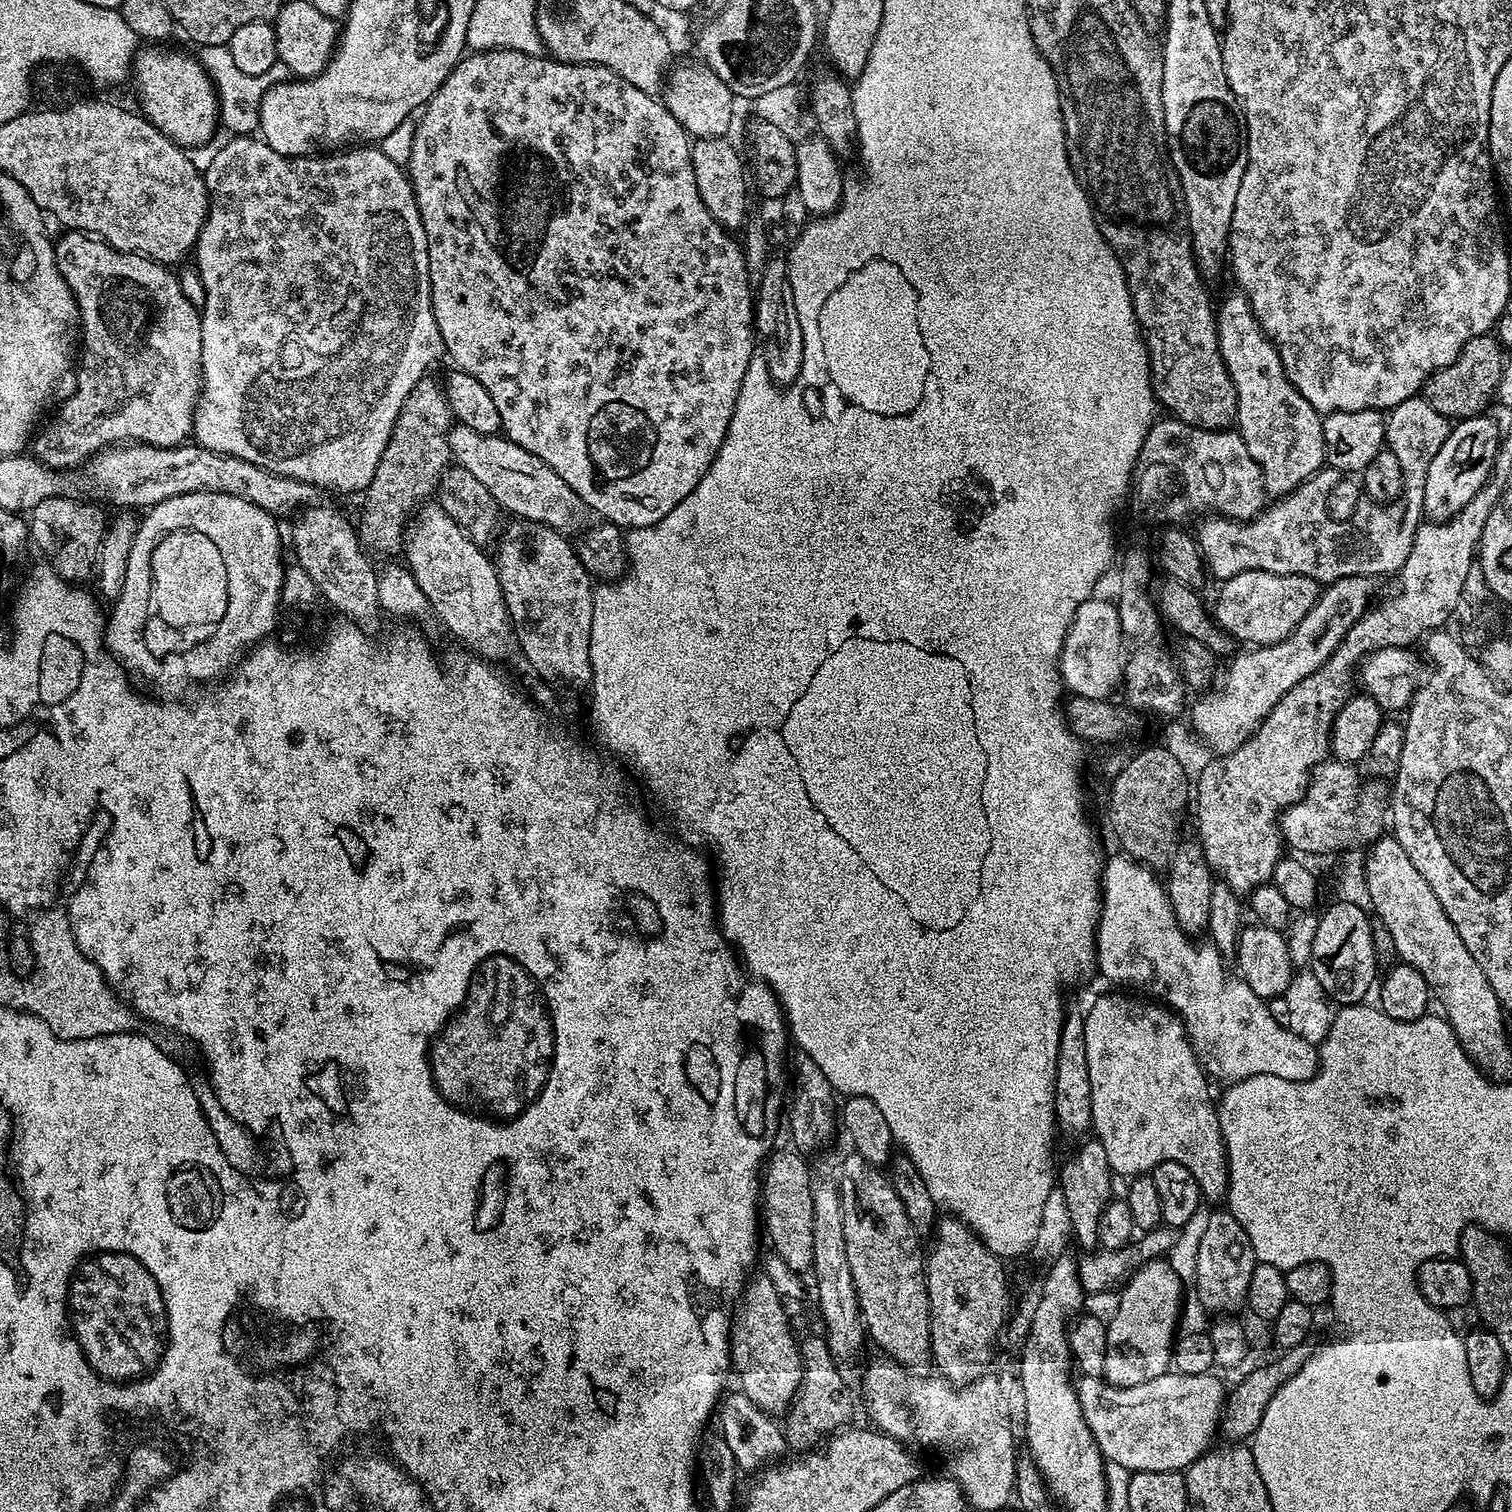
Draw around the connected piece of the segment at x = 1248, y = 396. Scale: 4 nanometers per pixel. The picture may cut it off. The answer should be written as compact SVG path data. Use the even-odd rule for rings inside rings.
M1233 290L1221 304L1219 302L1215 314L1220 353L1238 394L1235 427L1246 442L1250 456L1262 470L1265 493L1272 498L1289 496L1298 485L1325 467L1324 422L1321 413L1316 412L1314 406L1310 406L1310 402L1306 402L1306 398L1302 398L1302 394L1290 382L1278 350L1272 345L1272 339L1260 328L1258 318L1254 318L1248 297L1243 292Z

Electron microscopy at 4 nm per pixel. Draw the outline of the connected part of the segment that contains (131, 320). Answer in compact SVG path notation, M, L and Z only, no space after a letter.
M68 230L63 234L65 236L61 240L57 239L54 244L56 265L66 282L66 286L70 286L76 299L76 305L80 311L80 330L82 333L82 347L78 352L76 370L76 389L69 400L64 401L55 409L54 415L56 417L52 421L49 419L39 429L38 435L31 441L31 451L36 459L45 464L47 468L76 470L83 466L91 456L95 456L97 452L119 445L121 442L139 442L159 448L175 448L185 443L192 436L192 414L196 410L196 401L200 399L200 385L204 383L202 378L201 309L195 308L186 298L186 294L182 294L182 286L177 273L171 267L160 264L149 256L142 256L139 252L120 252L117 248L111 248L104 240L87 232Z

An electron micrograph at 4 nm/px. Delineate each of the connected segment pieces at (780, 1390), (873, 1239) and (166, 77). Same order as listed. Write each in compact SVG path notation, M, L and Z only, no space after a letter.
M756 1275L745 1283L734 1312L730 1364L734 1376L740 1379L739 1391L750 1398L754 1406L769 1414L784 1414L792 1407L792 1400L800 1389L804 1365L797 1337L792 1337L792 1328L788 1325L790 1317L784 1310L784 1303L778 1298L778 1290L774 1290L768 1276Z
M849 1154L840 1164L838 1187L840 1205L844 1211L842 1234L846 1238L846 1262L850 1262L850 1274L854 1278L856 1293L860 1299L860 1312L864 1315L864 1327L867 1335L881 1348L887 1359L897 1364L929 1363L932 1350L930 1338L930 1314L928 1313L928 1287L924 1277L926 1252L920 1249L921 1233L910 1222L902 1198L894 1190L891 1179L884 1176L877 1165L866 1162L866 1158Z
M141 51L132 61L131 79L136 79L136 96L140 99L139 111L145 120L155 126L166 138L179 144L185 150L193 150L204 144L220 124L220 99L216 97L216 88L212 79L195 55L188 52L144 52Z

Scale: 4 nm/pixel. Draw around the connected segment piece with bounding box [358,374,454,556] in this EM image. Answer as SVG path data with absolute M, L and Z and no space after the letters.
M425 374L414 390L410 390L390 434L390 442L378 462L378 470L374 470L374 478L363 493L365 520L364 525L359 525L358 535L365 549L385 552L388 556L401 551L406 525L414 509L439 489L440 479L450 467L453 455L448 444L448 429L453 423L452 409L444 397L441 381Z

